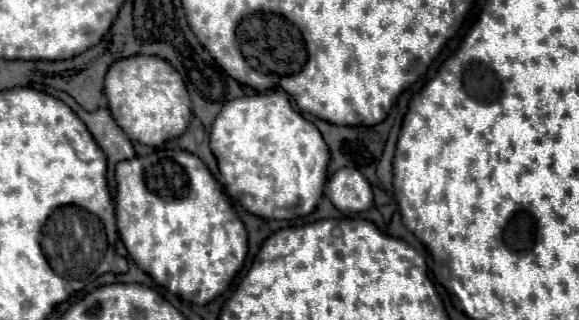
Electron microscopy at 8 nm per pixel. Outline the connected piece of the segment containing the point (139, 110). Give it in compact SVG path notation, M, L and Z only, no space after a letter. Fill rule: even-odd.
M134 55L116 61L104 79L104 93L116 123L132 141L142 145L156 147L168 139L180 137L192 117L190 95L182 83L182 77L168 61L160 57Z

